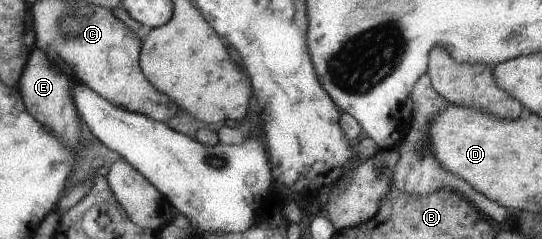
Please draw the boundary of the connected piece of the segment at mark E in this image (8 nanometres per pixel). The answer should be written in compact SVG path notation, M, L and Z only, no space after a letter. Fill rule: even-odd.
M34 48L31 51L16 89L22 91L27 110L32 115L36 115L36 119L40 119L40 123L44 123L44 127L52 127L52 131L56 131L58 141L68 139L68 141L64 141L64 145L68 149L74 149L78 145L81 117L76 113L76 107L74 107L74 101L72 101L72 95L70 95L68 77L40 49Z

